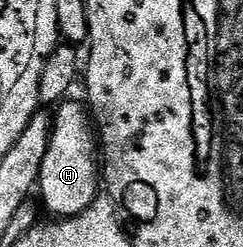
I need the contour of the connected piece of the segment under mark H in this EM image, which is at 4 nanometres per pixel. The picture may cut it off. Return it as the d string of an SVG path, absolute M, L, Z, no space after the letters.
M67 100L57 106L58 113L53 116L54 130L50 133L48 155L44 155L44 167L38 176L37 188L42 189L41 204L55 218L75 217L92 204L100 195L100 157L96 152L96 129L91 114L85 104Z

